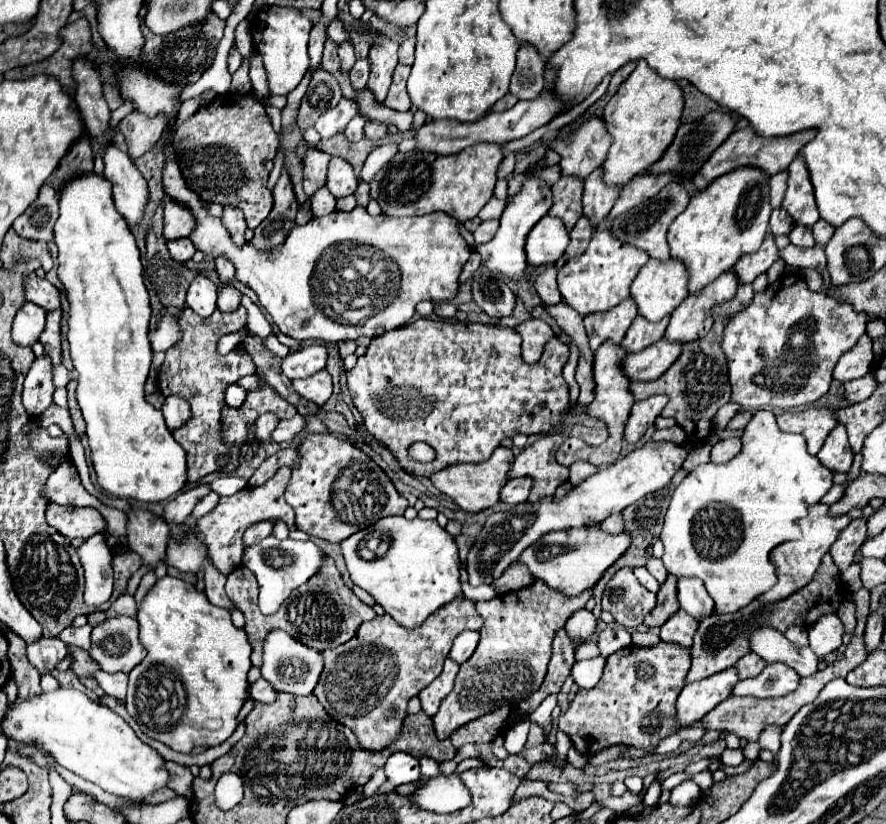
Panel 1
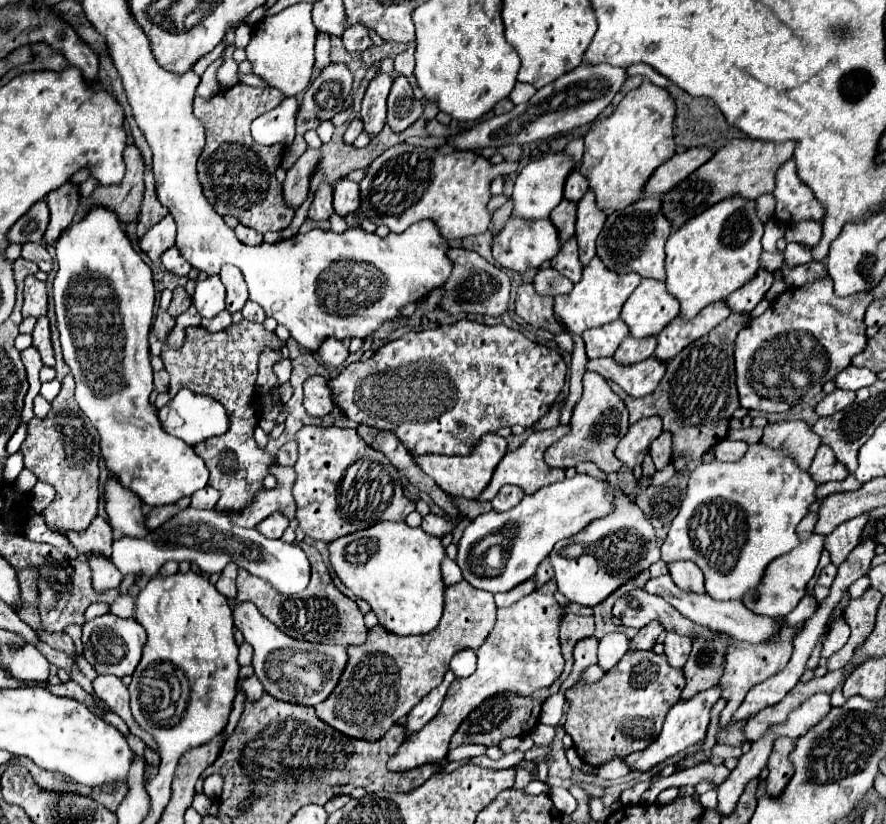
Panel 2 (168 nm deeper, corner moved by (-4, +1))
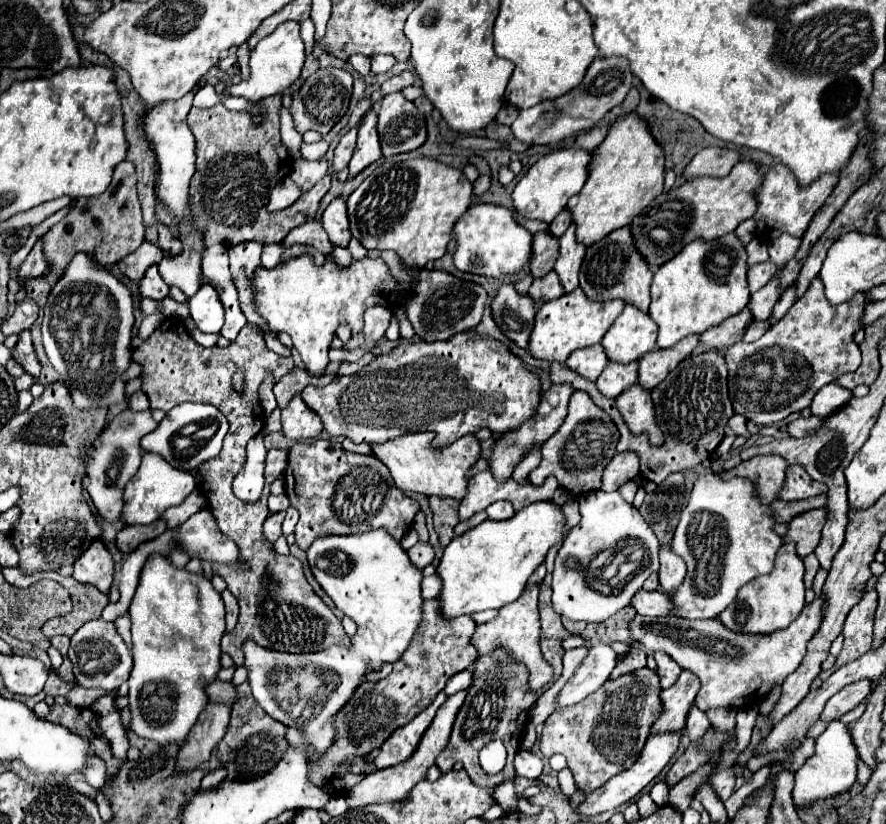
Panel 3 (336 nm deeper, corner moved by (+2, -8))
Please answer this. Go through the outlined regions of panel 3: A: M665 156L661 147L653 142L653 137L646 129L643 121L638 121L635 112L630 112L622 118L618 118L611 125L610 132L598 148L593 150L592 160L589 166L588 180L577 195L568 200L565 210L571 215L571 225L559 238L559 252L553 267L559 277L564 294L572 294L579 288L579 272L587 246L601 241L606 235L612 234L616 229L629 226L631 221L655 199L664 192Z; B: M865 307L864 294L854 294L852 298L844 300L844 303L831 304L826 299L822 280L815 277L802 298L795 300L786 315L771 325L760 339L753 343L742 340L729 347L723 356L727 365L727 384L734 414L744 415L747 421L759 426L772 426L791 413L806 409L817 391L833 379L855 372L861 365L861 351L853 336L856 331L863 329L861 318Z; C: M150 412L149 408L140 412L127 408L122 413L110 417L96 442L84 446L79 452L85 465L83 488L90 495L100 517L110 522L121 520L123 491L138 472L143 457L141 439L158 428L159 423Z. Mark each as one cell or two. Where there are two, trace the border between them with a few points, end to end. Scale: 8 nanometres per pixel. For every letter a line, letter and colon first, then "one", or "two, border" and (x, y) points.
A: two, border (572, 223), (575, 229), (575, 240), (586, 246)
B: one
C: one

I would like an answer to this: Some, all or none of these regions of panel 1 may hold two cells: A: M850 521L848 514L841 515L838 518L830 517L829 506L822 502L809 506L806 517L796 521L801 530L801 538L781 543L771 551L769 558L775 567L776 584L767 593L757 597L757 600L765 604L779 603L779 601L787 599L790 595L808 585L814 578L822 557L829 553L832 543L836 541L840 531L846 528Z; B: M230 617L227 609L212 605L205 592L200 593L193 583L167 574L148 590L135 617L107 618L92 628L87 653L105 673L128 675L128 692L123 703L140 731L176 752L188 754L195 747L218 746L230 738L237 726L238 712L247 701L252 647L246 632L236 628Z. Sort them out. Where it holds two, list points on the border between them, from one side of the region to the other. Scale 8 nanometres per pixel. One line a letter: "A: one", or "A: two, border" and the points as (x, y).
A: one
B: two, border (135, 617), (138, 623), (138, 640), (145, 648), (146, 653), (127, 674)

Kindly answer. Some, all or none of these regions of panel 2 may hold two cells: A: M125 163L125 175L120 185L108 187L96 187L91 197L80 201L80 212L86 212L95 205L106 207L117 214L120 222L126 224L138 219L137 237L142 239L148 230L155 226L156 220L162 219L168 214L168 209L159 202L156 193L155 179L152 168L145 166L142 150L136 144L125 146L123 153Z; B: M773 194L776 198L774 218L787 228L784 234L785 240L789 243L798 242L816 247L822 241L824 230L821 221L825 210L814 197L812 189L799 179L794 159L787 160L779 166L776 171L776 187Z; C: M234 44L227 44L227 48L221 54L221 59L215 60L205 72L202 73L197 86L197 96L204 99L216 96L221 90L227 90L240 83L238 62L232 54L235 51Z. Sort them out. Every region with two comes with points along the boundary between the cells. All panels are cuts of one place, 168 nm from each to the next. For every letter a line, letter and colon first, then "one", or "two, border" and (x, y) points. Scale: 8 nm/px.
A: two, border (145, 166), (143, 171), (144, 191), (138, 218)
B: two, border (820, 222), (803, 220), (789, 224), (786, 227)
C: two, border (221, 58), (215, 73), (216, 83), (221, 89)

